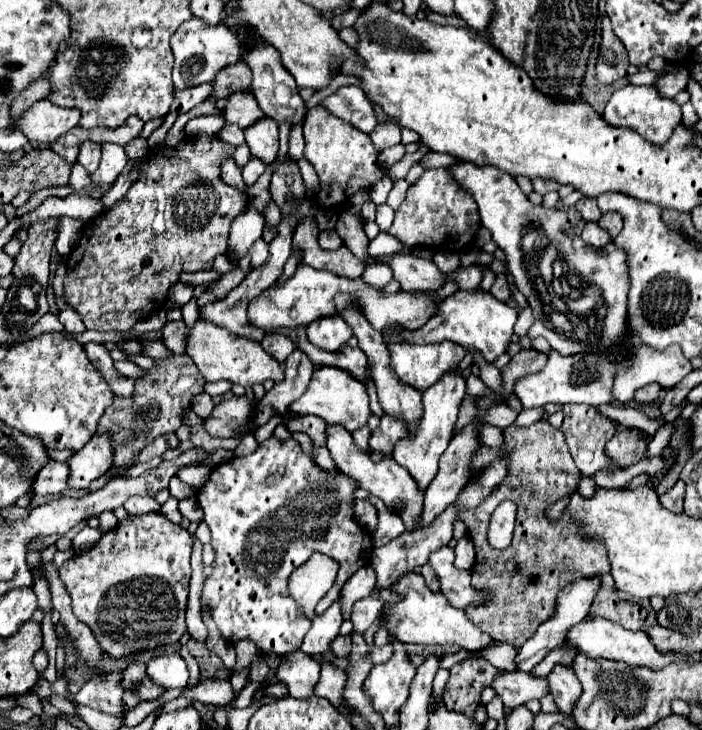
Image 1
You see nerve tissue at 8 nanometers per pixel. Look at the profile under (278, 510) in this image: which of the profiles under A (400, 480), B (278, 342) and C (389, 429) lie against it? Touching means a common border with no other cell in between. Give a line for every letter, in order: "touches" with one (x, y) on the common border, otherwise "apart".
A: touches (348, 475)
B: apart
C: apart

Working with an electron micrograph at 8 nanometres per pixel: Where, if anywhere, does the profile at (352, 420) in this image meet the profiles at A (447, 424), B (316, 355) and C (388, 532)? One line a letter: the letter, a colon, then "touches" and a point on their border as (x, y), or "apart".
A: apart
B: touches (345, 371)
C: apart

